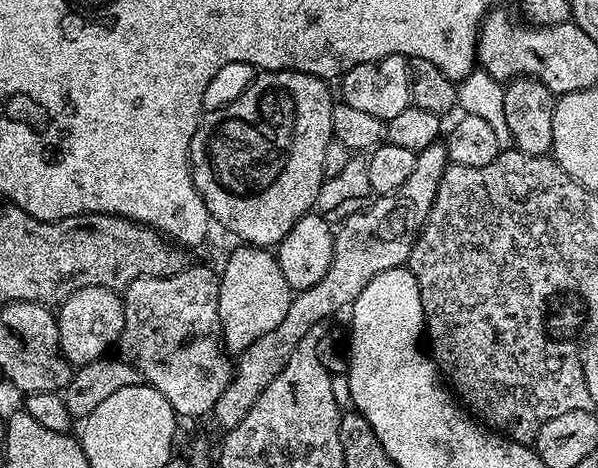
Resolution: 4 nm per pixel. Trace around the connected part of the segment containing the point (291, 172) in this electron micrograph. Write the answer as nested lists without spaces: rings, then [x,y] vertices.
[[[261,71],[232,102],[201,115],[188,155],[192,181],[198,194],[202,194],[202,202],[206,202],[209,217],[233,232],[240,239],[237,241],[271,249],[290,234],[290,226],[298,218],[315,209],[318,190],[326,179],[322,158],[326,158],[326,146],[334,139],[334,97],[328,88],[331,88],[329,81],[305,72]]]

